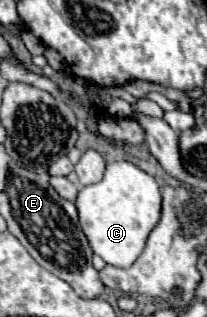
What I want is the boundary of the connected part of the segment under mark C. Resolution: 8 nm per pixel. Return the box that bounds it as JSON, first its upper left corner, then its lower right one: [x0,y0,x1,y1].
[76,161,160,267]

